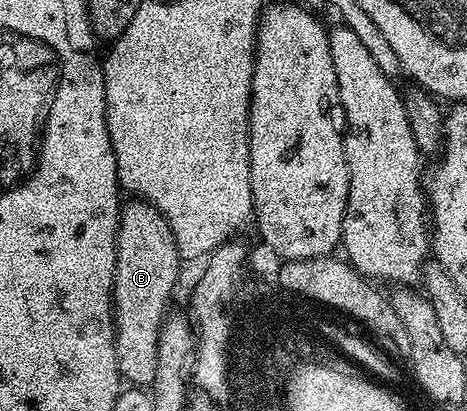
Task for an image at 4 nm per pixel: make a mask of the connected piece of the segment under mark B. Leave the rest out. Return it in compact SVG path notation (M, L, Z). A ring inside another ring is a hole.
M139 197L128 202L121 206L120 223L116 227L116 264L112 282L116 364L129 384L151 385L156 380L160 327L170 311L168 302L176 291L182 260L174 233L160 210Z

